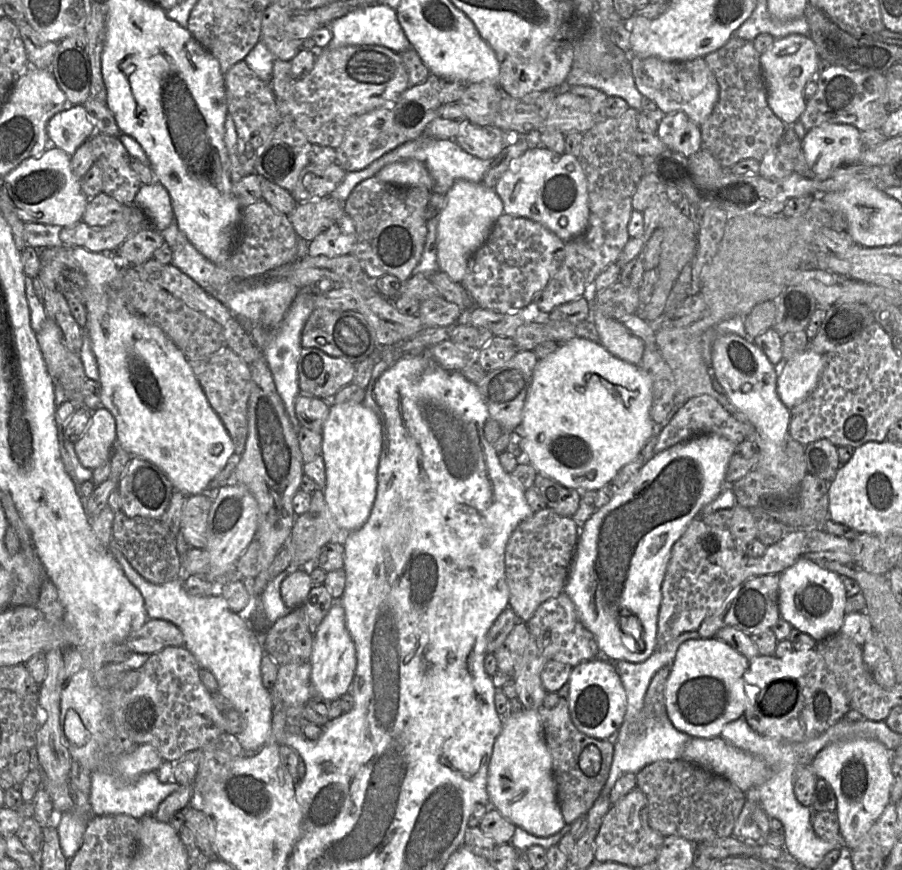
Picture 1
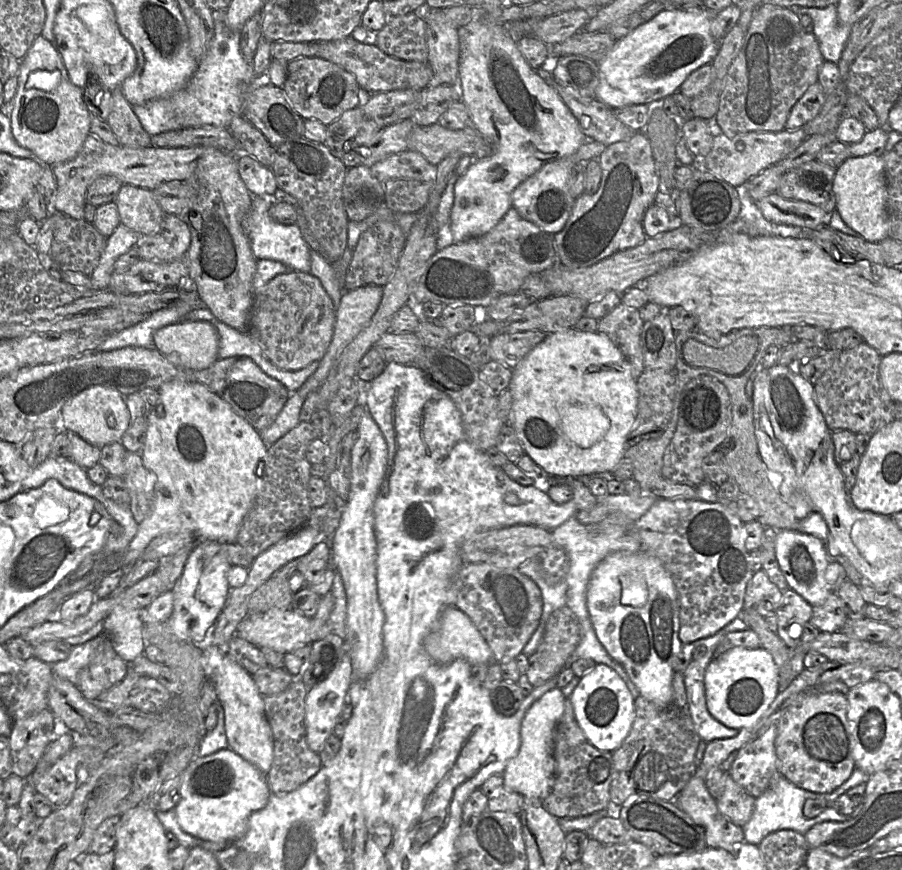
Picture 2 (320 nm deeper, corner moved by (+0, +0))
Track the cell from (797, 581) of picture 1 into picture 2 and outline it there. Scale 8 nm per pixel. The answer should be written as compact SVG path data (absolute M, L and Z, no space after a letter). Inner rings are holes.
M791 530L778 531L776 556L789 589L800 594L812 607L822 605L846 579L844 568L829 556L825 543L809 534Z

